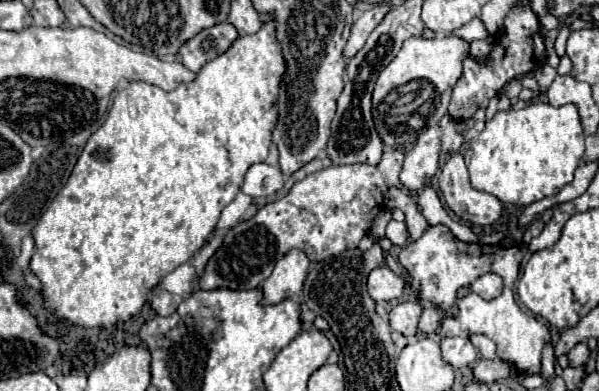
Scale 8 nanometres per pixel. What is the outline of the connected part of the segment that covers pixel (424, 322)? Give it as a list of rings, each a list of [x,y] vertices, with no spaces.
[[[425,307],[421,317],[419,317],[419,327],[417,327],[417,333],[419,335],[431,335],[439,329],[441,325],[441,317],[443,313],[437,309],[437,307]]]

